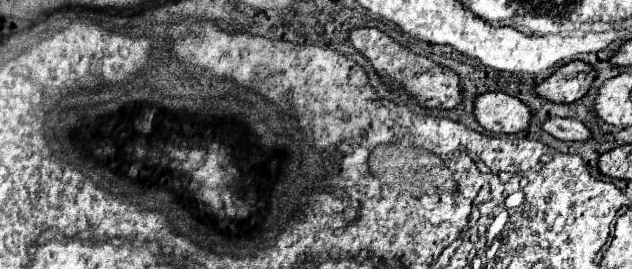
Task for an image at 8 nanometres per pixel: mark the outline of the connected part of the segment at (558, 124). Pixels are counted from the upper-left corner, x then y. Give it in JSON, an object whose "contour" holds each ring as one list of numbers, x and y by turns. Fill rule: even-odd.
{"contour":[[553,117,541,123,541,129,559,141,587,141,591,137,591,131,577,119]]}

